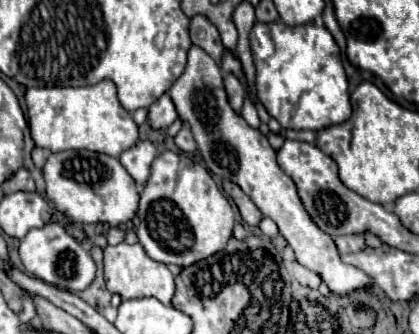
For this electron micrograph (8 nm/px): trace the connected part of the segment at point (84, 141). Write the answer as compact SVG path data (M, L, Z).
M110 79L86 87L28 89L26 105L34 143L52 153L68 149L88 149L118 157L138 143L138 125L134 123L130 111L120 105L116 97L116 85Z

